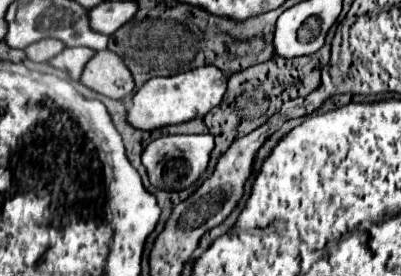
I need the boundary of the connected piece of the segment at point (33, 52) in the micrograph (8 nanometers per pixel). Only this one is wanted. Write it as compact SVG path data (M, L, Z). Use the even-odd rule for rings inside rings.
M44 38L44 40L34 42L34 44L30 44L28 48L24 48L24 52L26 52L28 60L32 60L32 62L48 62L48 60L52 60L56 54L60 54L62 48L64 48L62 42Z

